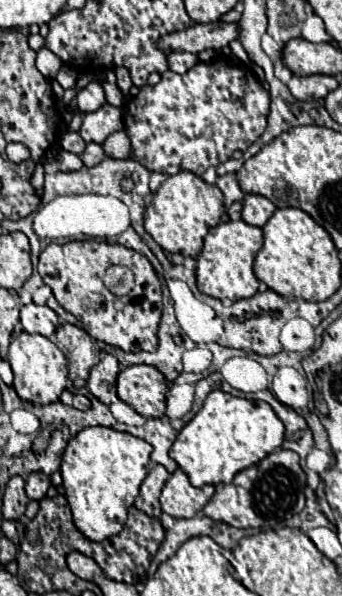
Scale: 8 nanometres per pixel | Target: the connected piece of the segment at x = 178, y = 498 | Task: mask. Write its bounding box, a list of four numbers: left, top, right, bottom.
[161,469,215,517]

